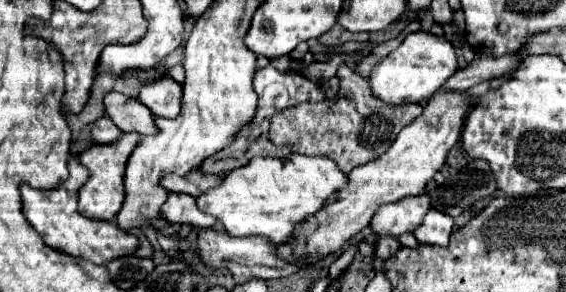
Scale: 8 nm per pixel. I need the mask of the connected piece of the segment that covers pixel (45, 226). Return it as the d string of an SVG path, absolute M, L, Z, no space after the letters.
M77 155L71 157L69 173L69 179L63 181L57 189L33 189L31 185L21 185L19 191L23 201L23 215L29 221L29 225L33 225L33 229L43 237L43 241L49 247L69 253L73 257L89 259L97 265L107 265L115 257L131 255L139 247L139 239L135 235L121 231L117 225L109 221L89 219L77 211L77 189L89 181L89 171Z

